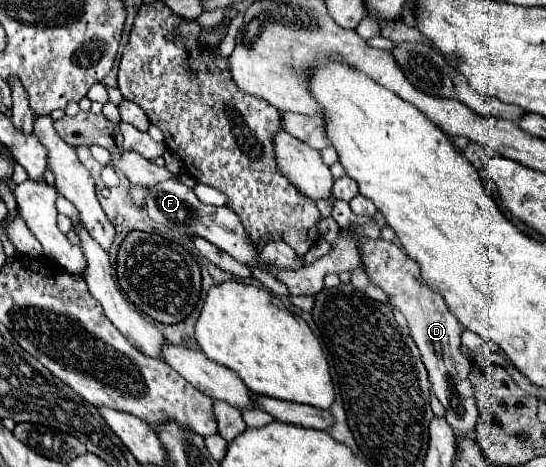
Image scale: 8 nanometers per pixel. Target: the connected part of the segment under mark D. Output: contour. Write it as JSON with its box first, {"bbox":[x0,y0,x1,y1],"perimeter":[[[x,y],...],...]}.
{"bbox":[356,237,478,435],"perimeter":[[[356,237],[358,247],[362,249],[362,267],[372,285],[380,287],[388,295],[388,303],[398,309],[410,327],[412,339],[420,349],[422,361],[428,369],[430,385],[434,395],[446,409],[446,419],[452,425],[456,435],[468,435],[478,421],[478,409],[474,401],[474,389],[470,385],[470,359],[460,351],[460,333],[462,327],[454,315],[446,309],[446,303],[440,293],[434,293],[420,277],[418,265],[404,253],[404,249],[392,241]]]}

